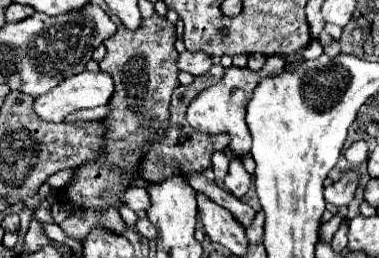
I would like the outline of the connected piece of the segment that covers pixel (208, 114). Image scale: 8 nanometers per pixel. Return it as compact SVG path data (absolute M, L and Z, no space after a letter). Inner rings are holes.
M271 55L267 57L267 63L263 65L261 71L251 71L251 69L237 69L237 67L231 67L227 69L227 73L223 75L223 79L213 85L213 87L207 87L199 93L199 97L195 97L187 109L187 123L199 131L199 133L227 133L231 137L231 143L229 143L229 151L235 155L235 157L241 157L245 153L251 151L251 133L249 133L249 127L245 123L245 115L247 115L247 103L251 101L253 97L253 91L255 91L255 85L259 85L263 79L267 77L273 77L273 75L279 75L281 71L285 69L285 59L279 57L279 55Z

